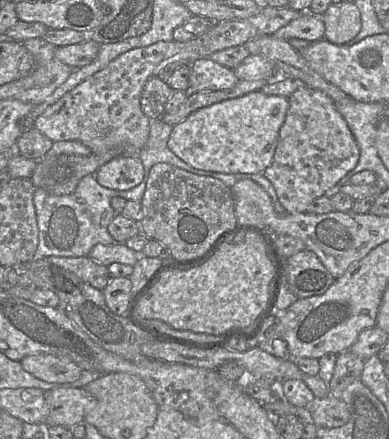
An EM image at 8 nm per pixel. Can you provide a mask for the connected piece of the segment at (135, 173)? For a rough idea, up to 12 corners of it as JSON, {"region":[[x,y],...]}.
{"region":[[117,155],[98,168],[105,188],[130,190],[142,182],[138,155]]}

